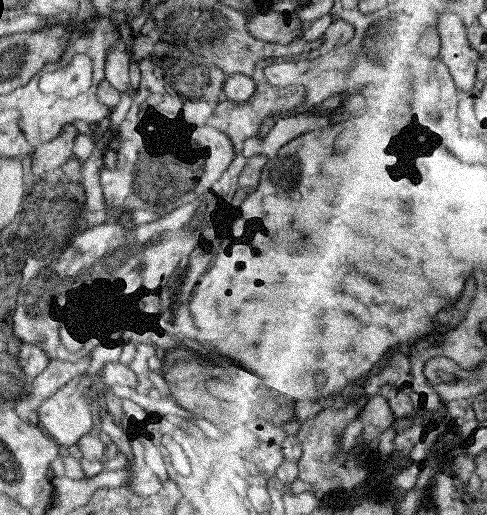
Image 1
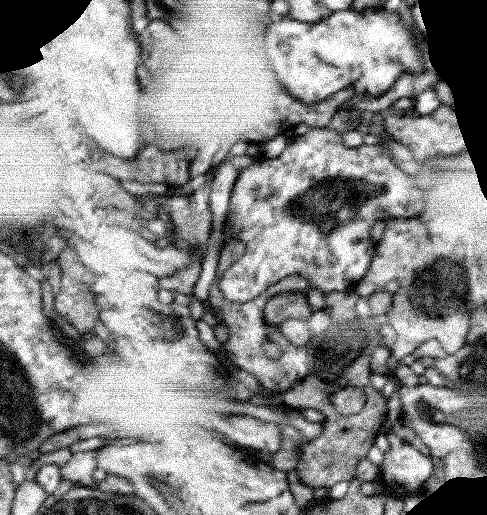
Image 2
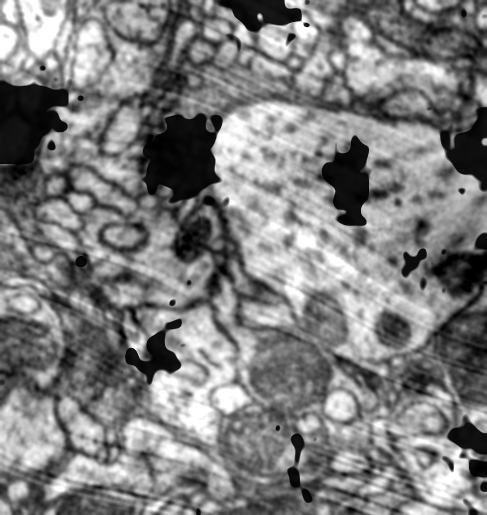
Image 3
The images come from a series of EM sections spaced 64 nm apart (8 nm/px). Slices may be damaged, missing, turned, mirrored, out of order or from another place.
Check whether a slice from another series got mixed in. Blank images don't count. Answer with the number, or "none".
2

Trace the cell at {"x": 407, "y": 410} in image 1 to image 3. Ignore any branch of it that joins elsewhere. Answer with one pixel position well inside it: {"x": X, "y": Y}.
{"x": 306, "y": 34}

